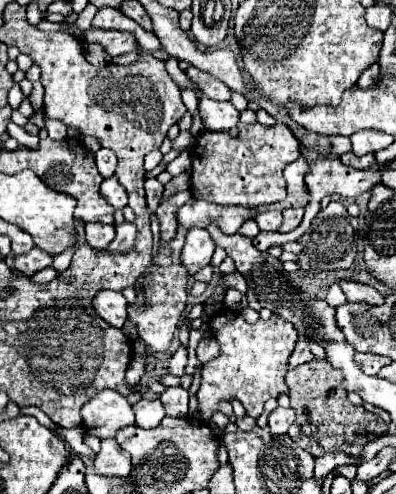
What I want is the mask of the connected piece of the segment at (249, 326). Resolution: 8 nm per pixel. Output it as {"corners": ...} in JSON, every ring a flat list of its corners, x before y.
{"corners":[[227,309,227,315,217,313,215,317,211,317,211,333,219,343,219,355,207,361,201,373,197,399,203,421,209,421,209,415,217,409,219,401,231,399,239,399,249,417,259,417,267,399,277,399,279,393,287,391,287,385,283,381,287,373,287,361,299,339,293,323,285,321,279,315,271,315,271,319,267,321,259,319,257,323,247,323,241,313]]}

